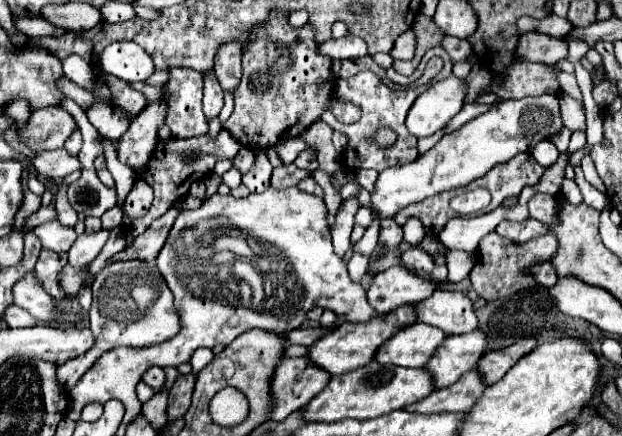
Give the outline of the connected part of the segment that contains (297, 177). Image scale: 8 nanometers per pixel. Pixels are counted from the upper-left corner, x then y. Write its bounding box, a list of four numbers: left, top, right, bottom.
[270,165,311,189]

